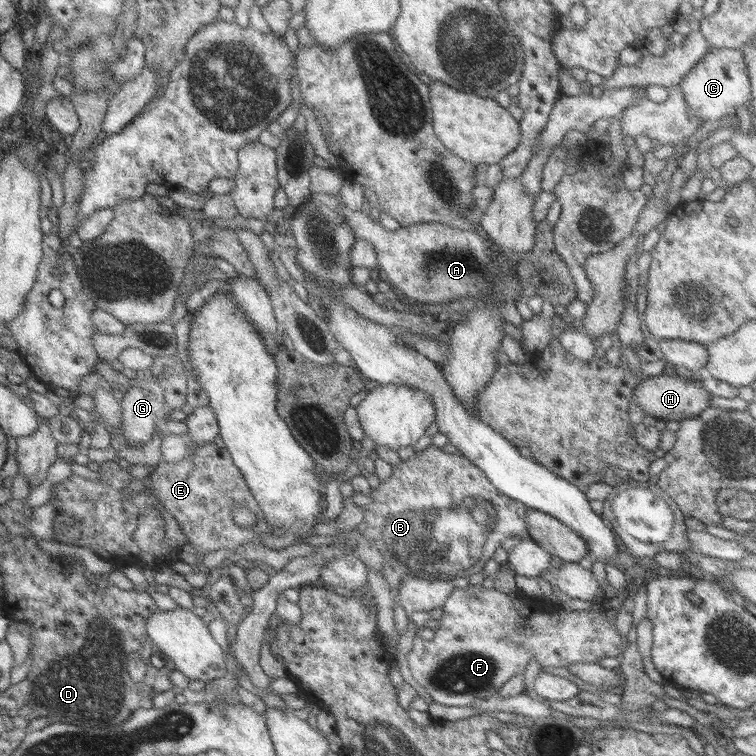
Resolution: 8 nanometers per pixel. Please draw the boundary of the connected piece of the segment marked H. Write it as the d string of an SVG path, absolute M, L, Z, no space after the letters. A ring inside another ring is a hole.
M660 374L656 377L646 377L639 381L632 392L632 400L645 415L657 420L675 422L685 418L693 418L709 407L710 394L700 385L699 381L683 380L676 376Z

